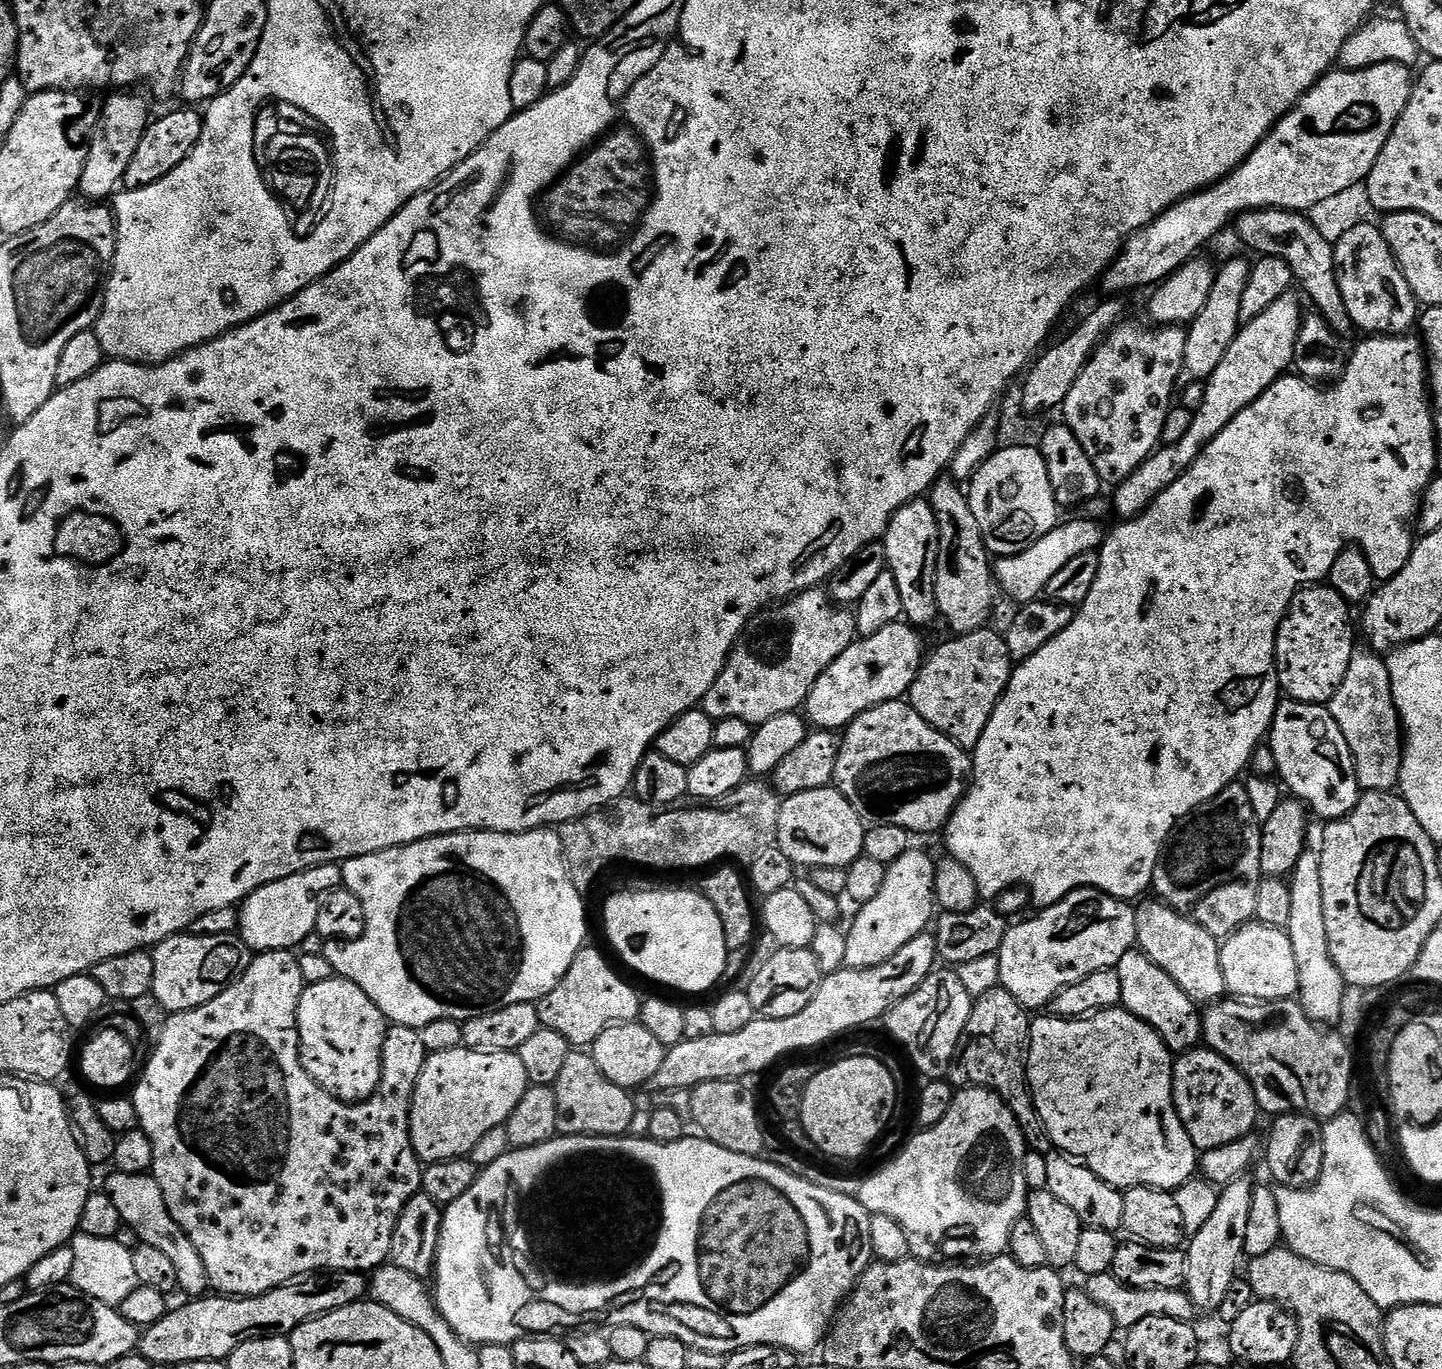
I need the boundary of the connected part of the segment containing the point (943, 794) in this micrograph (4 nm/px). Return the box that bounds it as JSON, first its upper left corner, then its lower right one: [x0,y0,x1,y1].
[832,699,972,834]

